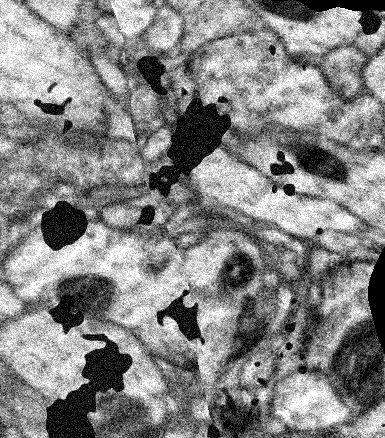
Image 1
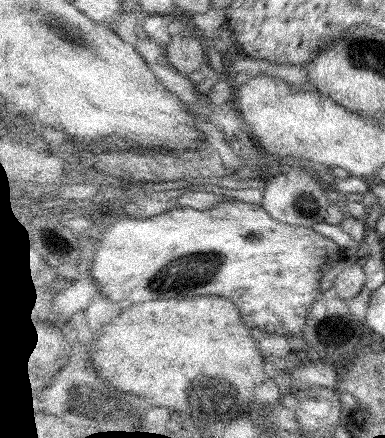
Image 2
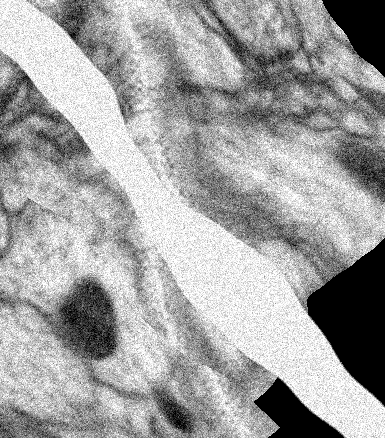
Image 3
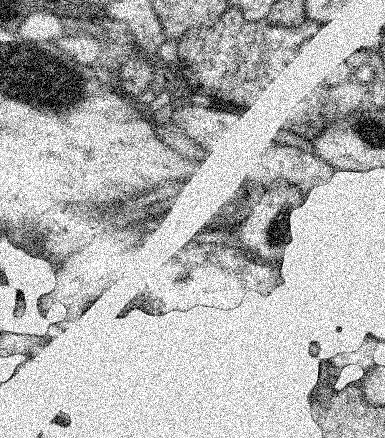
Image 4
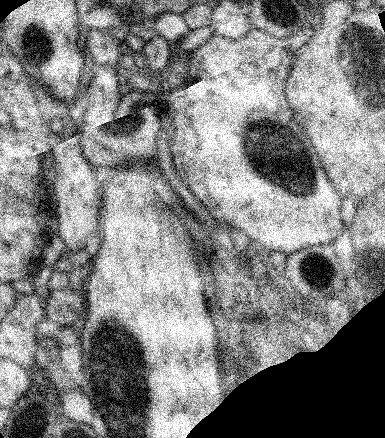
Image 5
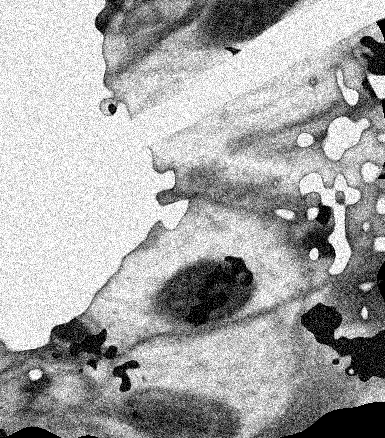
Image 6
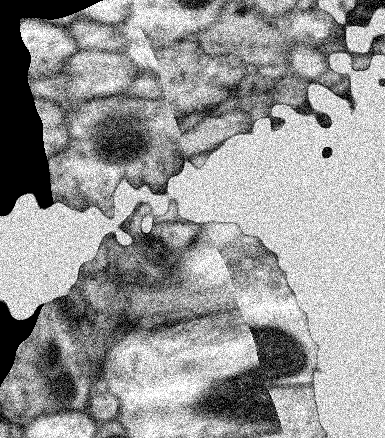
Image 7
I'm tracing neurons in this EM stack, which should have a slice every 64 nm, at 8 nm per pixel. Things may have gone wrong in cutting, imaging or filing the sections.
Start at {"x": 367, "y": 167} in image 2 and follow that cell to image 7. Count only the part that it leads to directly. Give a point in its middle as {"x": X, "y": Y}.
{"x": 212, "y": 130}

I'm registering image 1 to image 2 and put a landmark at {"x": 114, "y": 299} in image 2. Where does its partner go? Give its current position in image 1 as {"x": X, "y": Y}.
{"x": 28, "y": 303}

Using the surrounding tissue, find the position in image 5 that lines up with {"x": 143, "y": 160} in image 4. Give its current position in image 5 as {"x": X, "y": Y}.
{"x": 130, "y": 239}

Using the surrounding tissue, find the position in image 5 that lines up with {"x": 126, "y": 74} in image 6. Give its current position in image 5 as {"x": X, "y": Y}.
{"x": 101, "y": 230}

